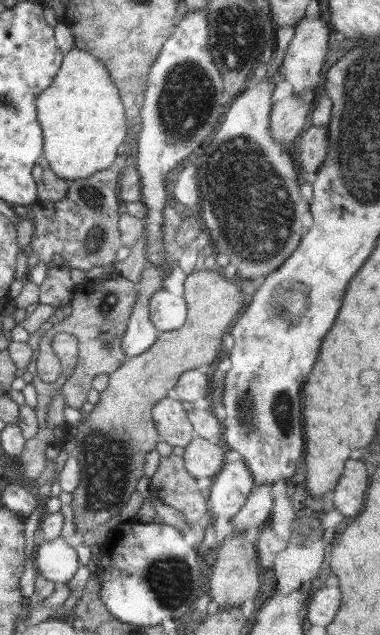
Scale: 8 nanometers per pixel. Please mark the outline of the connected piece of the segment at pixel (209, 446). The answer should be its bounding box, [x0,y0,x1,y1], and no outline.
[184,436,227,480]

